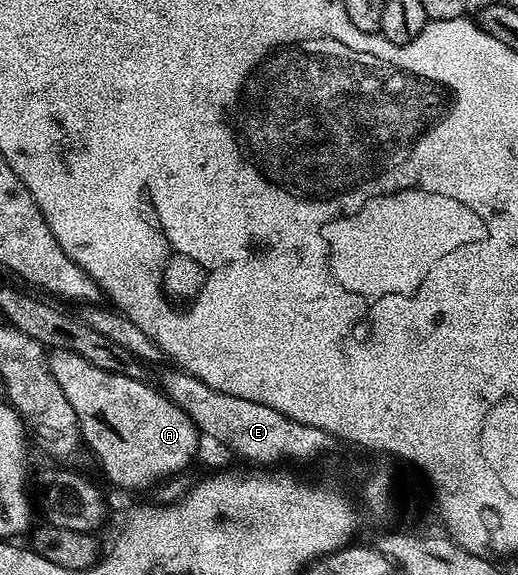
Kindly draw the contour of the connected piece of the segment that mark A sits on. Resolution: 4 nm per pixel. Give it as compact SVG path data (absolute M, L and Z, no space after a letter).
M55 349L49 355L48 365L62 386L62 394L74 406L74 414L80 424L79 435L83 443L100 459L104 472L120 488L148 488L175 472L180 472L196 456L196 447L202 443L200 431L173 400L168 399L159 387L143 384L143 379L124 376L121 372L107 372L74 354L70 350Z

